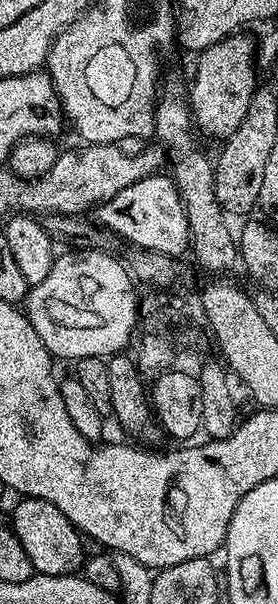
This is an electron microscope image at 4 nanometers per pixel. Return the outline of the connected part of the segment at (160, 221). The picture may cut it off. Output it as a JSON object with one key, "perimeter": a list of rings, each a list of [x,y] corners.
{"perimeter":[[[155,174],[140,182],[132,182],[132,186],[124,186],[124,190],[116,194],[116,198],[98,205],[96,215],[97,223],[107,233],[115,232],[120,239],[135,244],[135,249],[182,258],[191,247],[185,206],[169,175]]]}

